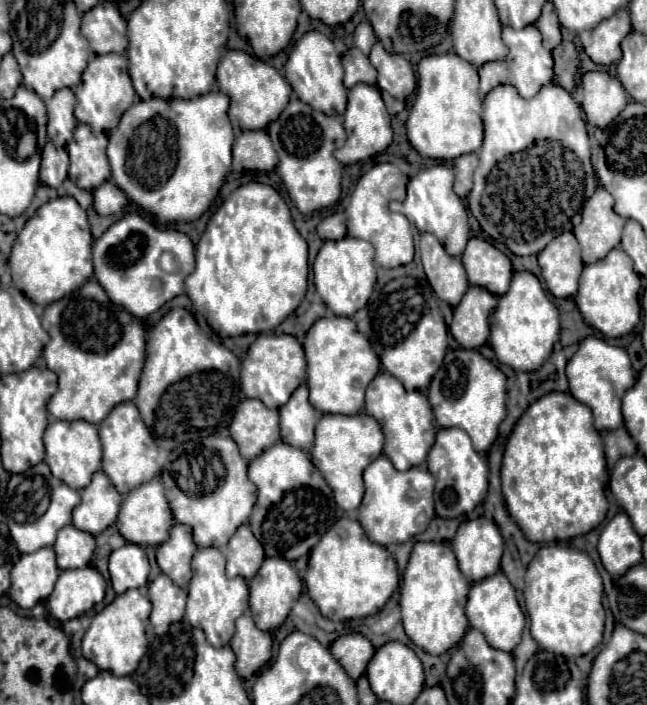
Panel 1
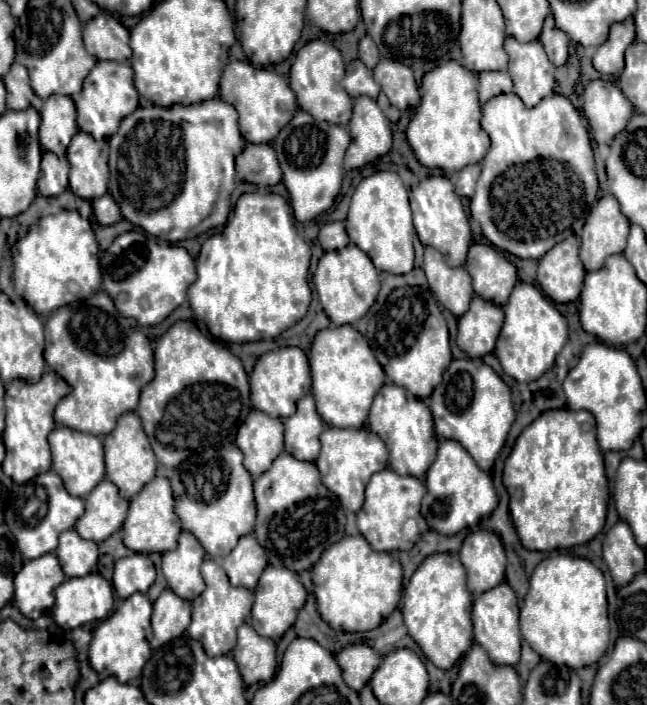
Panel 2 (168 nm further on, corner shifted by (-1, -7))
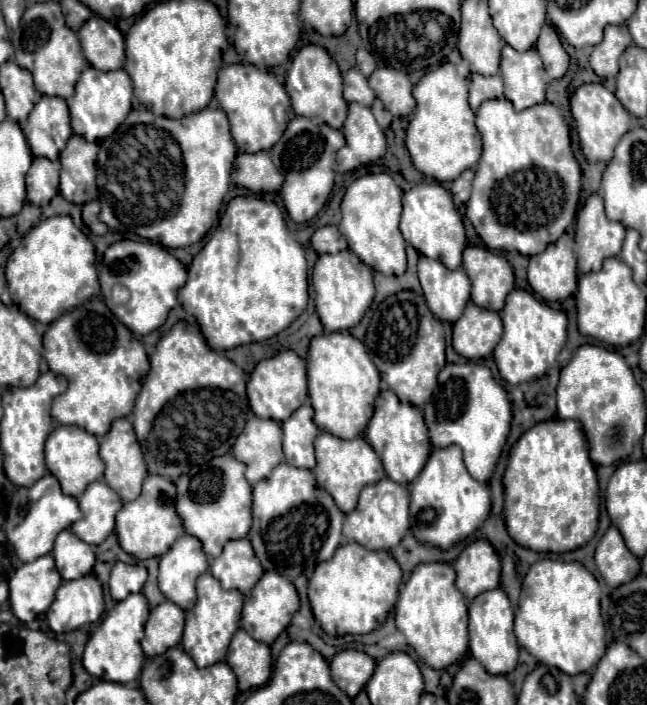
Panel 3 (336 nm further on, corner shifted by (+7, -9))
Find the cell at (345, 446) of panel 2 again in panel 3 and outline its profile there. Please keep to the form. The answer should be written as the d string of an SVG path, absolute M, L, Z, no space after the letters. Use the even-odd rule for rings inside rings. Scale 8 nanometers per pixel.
M320 433L318 439L314 441L314 447L316 447L316 461L318 461L316 469L314 469L316 481L324 491L328 491L334 497L334 501L342 513L350 513L356 507L358 493L362 491L362 487L374 485L376 481L380 481L384 477L382 461L364 437L346 441L346 439L338 439L330 433Z

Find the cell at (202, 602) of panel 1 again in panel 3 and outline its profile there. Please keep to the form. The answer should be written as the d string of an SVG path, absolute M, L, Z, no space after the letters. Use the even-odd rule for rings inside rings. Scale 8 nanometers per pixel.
M204 573L198 577L196 591L198 591L198 601L194 609L186 611L186 629L182 637L182 647L196 661L196 665L208 667L208 665L214 665L216 661L224 661L230 639L238 629L244 595L240 591L236 593L236 589L224 591L210 573Z

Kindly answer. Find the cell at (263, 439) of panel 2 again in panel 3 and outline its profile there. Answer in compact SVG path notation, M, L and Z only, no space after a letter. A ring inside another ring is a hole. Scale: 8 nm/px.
M250 417L244 433L232 447L234 457L246 465L246 479L250 485L262 481L276 465L284 461L282 453L282 425L272 419Z

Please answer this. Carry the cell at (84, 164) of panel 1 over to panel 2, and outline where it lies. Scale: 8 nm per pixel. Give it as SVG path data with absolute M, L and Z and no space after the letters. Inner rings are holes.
M78 131L72 137L68 147L68 161L70 161L70 189L74 195L82 199L96 199L108 191L108 153L84 131Z

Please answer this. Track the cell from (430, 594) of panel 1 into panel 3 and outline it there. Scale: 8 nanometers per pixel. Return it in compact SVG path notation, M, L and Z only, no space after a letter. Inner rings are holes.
M420 563L412 571L410 579L400 589L400 595L396 601L396 627L404 633L408 645L414 647L418 657L434 669L444 669L466 657L468 653L468 607L466 607L464 595L456 589L456 571L450 563Z

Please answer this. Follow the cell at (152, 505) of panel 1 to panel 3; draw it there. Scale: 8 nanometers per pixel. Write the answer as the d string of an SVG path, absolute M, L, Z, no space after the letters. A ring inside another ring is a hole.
M148 475L144 479L140 497L124 503L124 507L116 515L116 535L120 547L138 559L164 555L172 547L172 541L180 537L180 533L184 533L184 527L176 513L176 487L168 477Z

